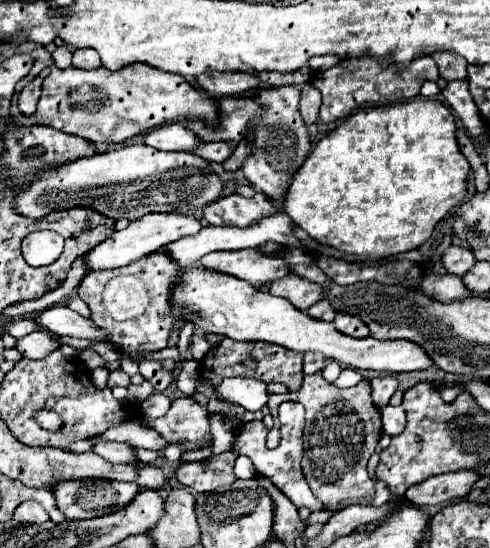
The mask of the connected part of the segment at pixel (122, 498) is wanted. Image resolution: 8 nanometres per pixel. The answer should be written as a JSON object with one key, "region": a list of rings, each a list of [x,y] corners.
{"region":[[[88,478],[82,482],[62,482],[54,488],[58,508],[70,518],[100,518],[126,508],[140,492],[134,482],[110,482]]]}

